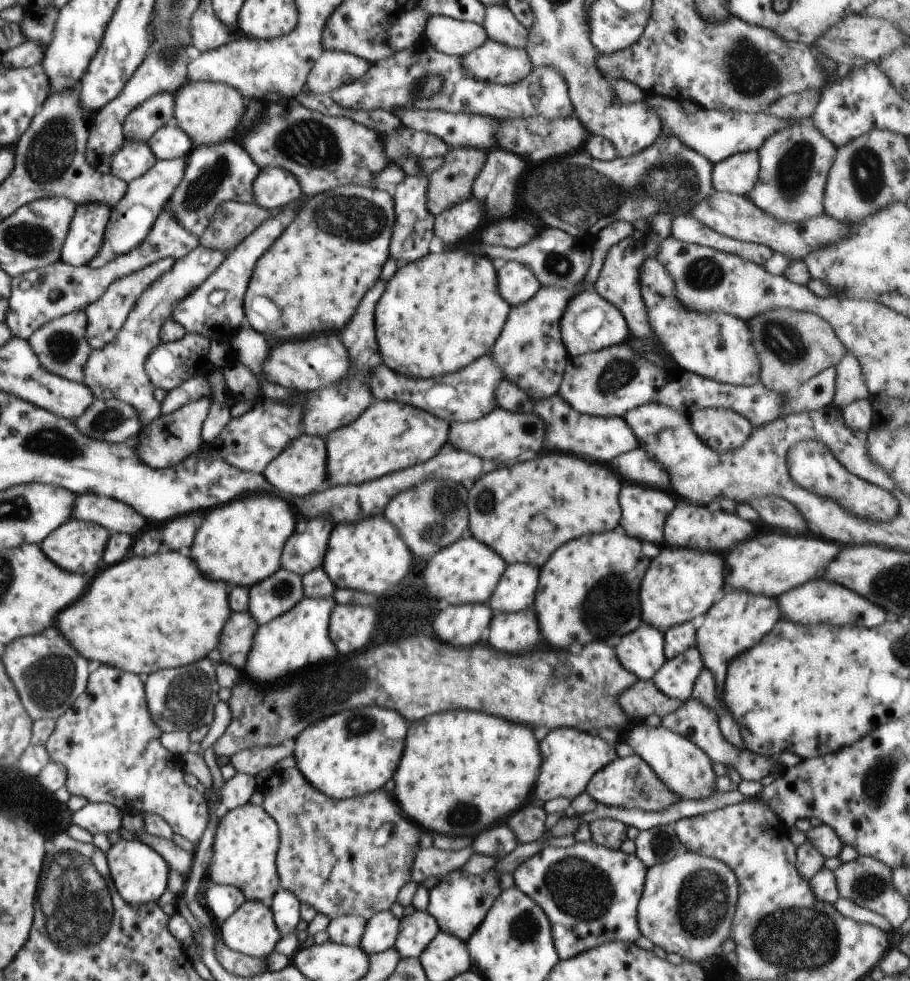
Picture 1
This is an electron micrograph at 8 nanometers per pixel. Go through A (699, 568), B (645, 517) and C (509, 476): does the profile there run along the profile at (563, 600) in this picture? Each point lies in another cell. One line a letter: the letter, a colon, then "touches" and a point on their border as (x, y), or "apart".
A: touches (639, 590)
B: touches (633, 537)
C: touches (574, 539)

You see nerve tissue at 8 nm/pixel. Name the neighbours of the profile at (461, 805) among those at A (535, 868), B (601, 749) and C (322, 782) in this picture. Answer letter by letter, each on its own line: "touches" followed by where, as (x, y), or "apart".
A: apart
B: touches (539, 769)
C: touches (401, 755)

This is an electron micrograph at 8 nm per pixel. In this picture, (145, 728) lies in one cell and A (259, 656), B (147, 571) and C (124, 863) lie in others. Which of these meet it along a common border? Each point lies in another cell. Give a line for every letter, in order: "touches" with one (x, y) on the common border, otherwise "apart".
A: apart
B: touches (122, 669)
C: apart

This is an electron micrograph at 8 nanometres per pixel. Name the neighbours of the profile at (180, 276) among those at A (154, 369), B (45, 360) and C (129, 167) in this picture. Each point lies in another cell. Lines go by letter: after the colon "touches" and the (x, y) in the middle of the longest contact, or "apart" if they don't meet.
A: touches (145, 369)
B: touches (85, 365)
C: apart

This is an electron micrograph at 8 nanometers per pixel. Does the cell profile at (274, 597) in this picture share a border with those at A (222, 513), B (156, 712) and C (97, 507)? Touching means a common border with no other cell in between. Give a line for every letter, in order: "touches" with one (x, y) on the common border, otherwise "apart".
A: touches (266, 577)
B: apart
C: apart

